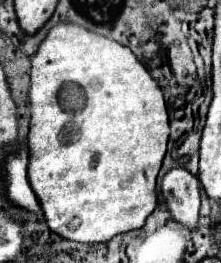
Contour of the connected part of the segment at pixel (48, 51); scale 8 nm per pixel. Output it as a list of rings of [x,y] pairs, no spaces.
[[[61,21],[55,27],[51,27],[41,41],[37,53],[31,57],[31,91],[29,91],[29,109],[31,109],[31,129],[29,129],[29,183],[35,191],[43,217],[49,225],[49,229],[65,239],[79,241],[79,243],[107,243],[119,233],[127,233],[133,229],[143,227],[145,219],[151,215],[151,211],[157,205],[157,173],[161,169],[165,151],[167,151],[167,139],[169,139],[169,117],[163,93],[157,85],[157,81],[149,75],[149,71],[139,63],[139,59],[133,55],[133,51],[109,37],[97,35],[93,31],[87,31],[85,27],[69,21]]]

